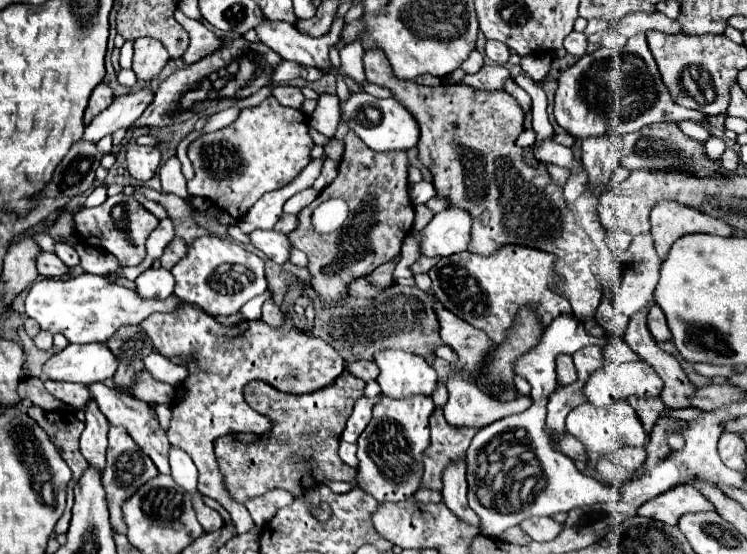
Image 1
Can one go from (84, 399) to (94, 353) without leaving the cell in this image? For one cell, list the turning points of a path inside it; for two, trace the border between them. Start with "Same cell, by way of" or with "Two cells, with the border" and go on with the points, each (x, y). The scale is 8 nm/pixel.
Two cells, with the border (44, 381), (50, 380), (57, 382), (70, 382), (73, 384), (82, 384), (88, 386)

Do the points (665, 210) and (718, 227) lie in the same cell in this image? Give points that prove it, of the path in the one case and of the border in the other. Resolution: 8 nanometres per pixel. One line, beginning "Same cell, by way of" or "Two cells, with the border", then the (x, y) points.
Same cell, by way of (696, 226)

